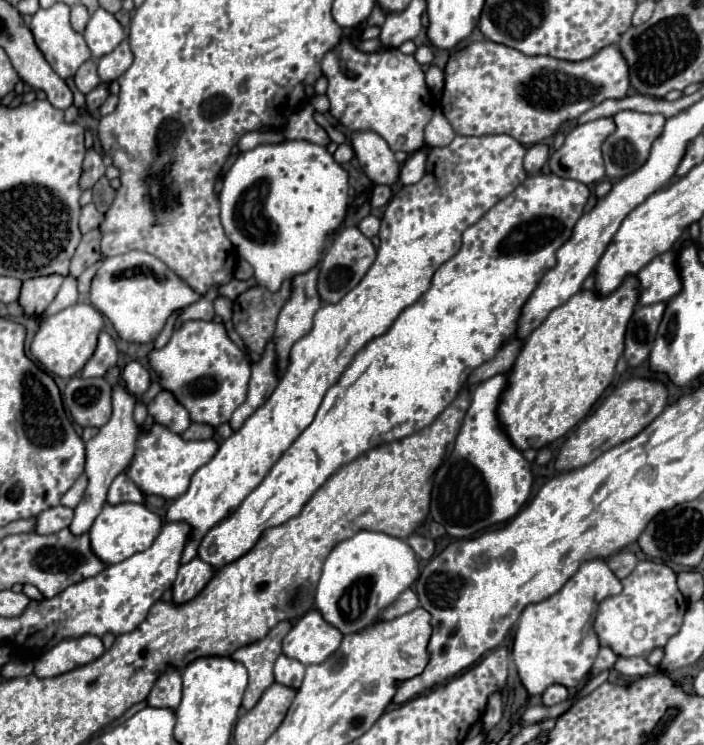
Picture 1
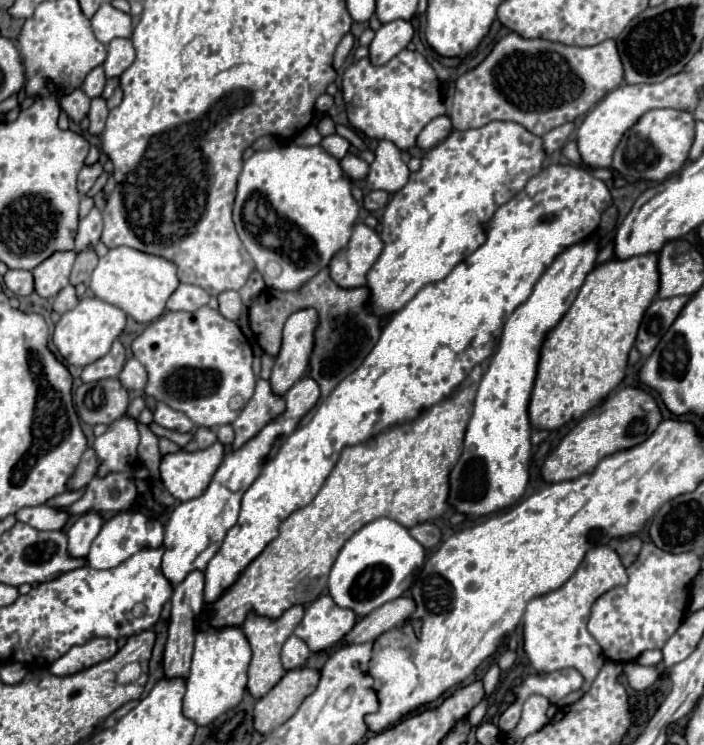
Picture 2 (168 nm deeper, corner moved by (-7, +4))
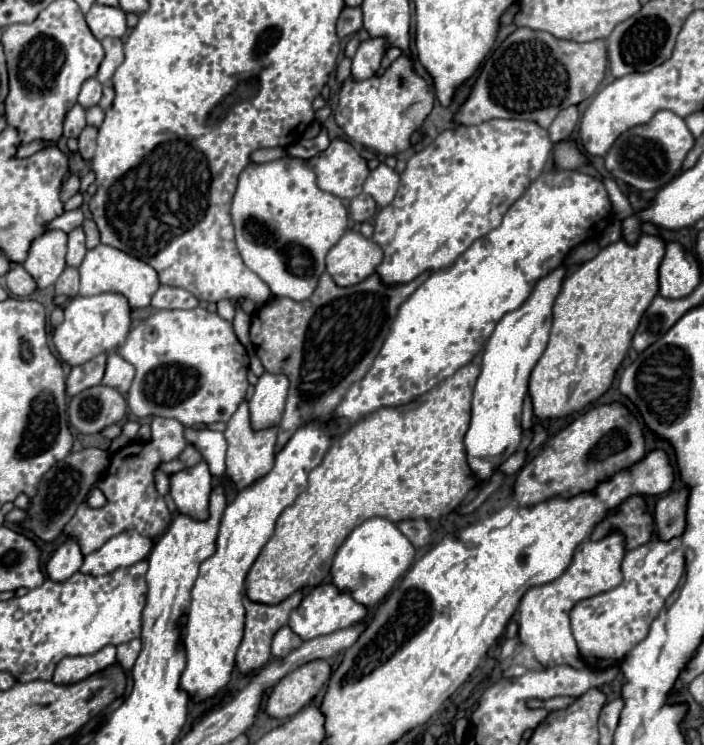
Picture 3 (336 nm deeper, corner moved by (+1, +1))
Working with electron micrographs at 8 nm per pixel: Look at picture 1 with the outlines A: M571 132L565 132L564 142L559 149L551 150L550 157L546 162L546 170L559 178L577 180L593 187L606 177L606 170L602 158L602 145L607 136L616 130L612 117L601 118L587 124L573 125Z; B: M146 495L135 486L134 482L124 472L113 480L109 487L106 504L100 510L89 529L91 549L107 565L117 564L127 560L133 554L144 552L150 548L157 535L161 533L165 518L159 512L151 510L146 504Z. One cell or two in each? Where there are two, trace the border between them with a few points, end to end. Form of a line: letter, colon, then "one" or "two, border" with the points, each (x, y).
A: one
B: two, border (106, 502), (133, 501), (144, 505)

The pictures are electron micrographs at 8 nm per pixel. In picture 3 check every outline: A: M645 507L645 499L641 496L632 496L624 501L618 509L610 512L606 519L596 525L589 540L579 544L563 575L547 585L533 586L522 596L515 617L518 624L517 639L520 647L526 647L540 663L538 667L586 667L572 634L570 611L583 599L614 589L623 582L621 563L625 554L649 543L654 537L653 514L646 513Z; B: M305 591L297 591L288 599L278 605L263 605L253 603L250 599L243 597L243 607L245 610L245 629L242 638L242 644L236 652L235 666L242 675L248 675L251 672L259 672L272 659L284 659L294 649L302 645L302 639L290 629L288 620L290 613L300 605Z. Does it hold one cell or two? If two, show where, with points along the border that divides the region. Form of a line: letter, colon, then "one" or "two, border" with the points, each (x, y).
A: two, border (589, 540), (599, 540), (612, 532), (617, 532), (624, 539), (624, 550), (626, 552)
B: two, border (286, 625), (282, 626), (271, 639), (270, 656), (272, 658)

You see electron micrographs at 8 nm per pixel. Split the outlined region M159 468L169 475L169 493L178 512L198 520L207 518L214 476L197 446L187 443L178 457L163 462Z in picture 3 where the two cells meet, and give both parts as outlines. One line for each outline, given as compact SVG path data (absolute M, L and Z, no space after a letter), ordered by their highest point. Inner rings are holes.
M187 443L185 449L183 449L178 457L163 462L159 465L159 468L161 471L164 471L166 475L171 475L171 473L177 473L177 471L182 471L182 469L186 469L186 467L196 465L196 463L201 460L203 460L203 458L197 446Z
M201 460L169 475L169 493L176 503L178 512L203 520L207 518L207 506L213 488L208 463Z

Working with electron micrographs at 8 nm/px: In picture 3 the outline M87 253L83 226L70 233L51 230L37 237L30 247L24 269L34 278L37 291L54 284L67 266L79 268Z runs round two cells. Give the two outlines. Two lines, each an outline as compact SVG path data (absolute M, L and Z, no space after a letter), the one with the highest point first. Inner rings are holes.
M83 226L76 227L67 234L67 266L79 268L87 253L86 235Z
M51 230L37 237L30 247L24 269L34 278L37 291L54 284L66 269L67 233Z

